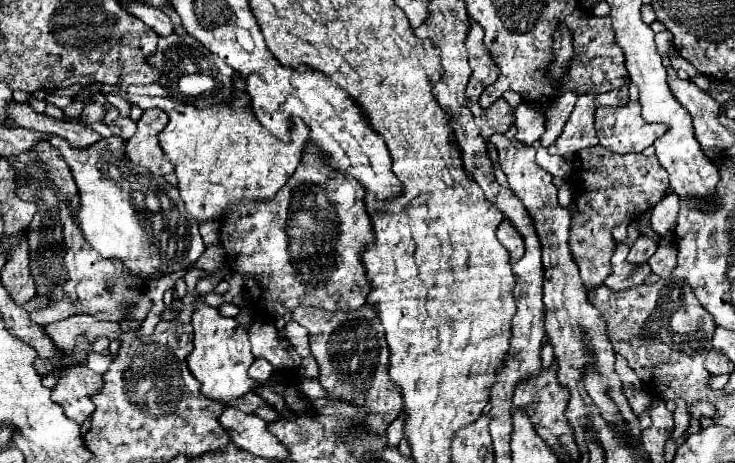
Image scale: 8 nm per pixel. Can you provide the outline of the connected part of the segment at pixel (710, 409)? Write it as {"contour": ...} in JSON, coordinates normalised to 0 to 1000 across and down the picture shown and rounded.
{"contour":[[[946,864],[946,868],[937,873],[937,894],[943,903],[948,903],[948,907],[954,907],[954,903],[970,903],[973,877],[967,868],[962,868],[962,864]]]}

